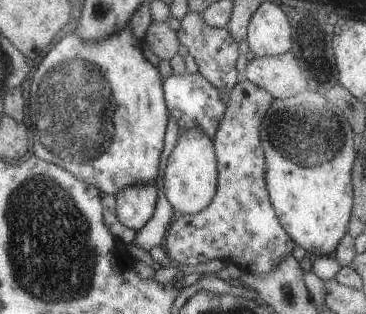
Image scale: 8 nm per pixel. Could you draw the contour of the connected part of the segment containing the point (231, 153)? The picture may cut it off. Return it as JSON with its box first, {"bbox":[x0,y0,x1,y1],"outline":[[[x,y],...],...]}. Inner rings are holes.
{"bbox":[162,80,294,274],"outline":[[[245,80],[235,83],[229,92],[223,116],[212,138],[218,172],[215,196],[199,212],[190,215],[180,214],[173,219],[167,229],[162,248],[170,260],[179,265],[194,265],[218,258],[226,264],[236,265],[241,271],[261,274],[277,266],[279,260],[292,251],[294,245],[271,206],[264,179],[264,154],[258,137],[261,117],[268,110],[273,98],[264,88]]]}

